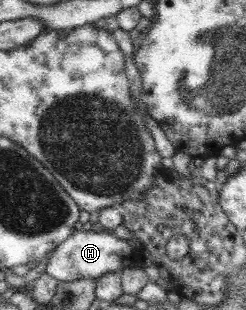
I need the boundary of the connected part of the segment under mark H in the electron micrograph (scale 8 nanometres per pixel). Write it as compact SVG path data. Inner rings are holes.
M85 226L53 249L45 273L62 282L72 282L79 278L94 278L96 281L108 272L121 271L124 268L122 262L131 250L126 240L116 237L111 231L96 232Z

